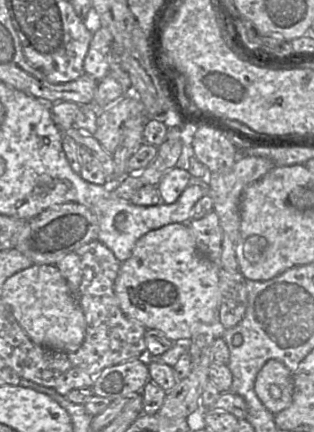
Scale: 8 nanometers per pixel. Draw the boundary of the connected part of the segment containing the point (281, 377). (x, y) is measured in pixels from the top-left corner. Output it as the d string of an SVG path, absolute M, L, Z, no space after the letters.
M270 359L258 372L254 390L265 408L275 415L292 403L293 372L283 363Z

